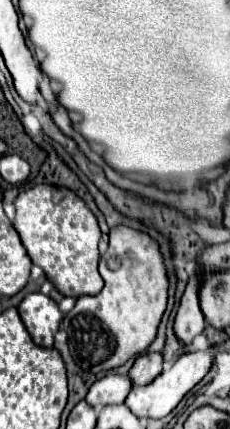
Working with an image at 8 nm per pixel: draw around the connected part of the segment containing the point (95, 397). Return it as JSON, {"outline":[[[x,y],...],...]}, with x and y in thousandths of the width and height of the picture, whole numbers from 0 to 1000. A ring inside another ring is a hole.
{"outline":[[[457,874],[396,897],[370,935],[413,953],[439,953],[457,944],[526,944],[570,902],[578,897],[552,874]]]}

